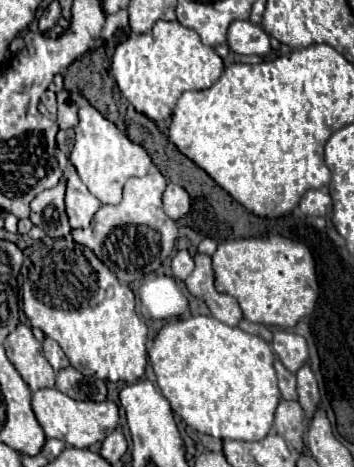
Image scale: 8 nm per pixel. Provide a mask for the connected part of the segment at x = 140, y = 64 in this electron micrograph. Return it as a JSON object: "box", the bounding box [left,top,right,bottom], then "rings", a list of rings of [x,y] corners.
{"box":[112,20,224,122],"rings":[[[158,20],[148,34],[130,36],[118,44],[112,58],[112,76],[122,96],[154,122],[168,120],[178,98],[186,90],[210,88],[222,74],[224,64],[214,48],[204,46],[200,36],[180,22]]]}

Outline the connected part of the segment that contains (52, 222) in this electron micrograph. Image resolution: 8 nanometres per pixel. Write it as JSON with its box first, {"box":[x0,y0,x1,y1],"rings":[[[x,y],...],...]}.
{"box":[30,180,70,238],"rings":[[[62,180],[58,186],[38,194],[30,204],[32,224],[40,226],[52,238],[64,238],[70,234],[68,216],[64,210],[64,190],[66,182]]]}

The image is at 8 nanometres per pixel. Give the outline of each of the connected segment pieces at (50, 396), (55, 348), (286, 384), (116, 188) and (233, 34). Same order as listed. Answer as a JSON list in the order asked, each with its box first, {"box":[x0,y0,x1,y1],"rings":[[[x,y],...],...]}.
[{"box":[32,388,118,448],"rings":[[[42,388],[32,394],[32,410],[44,428],[46,438],[64,440],[76,448],[88,448],[96,442],[102,442],[118,426],[118,406],[110,400],[104,402],[78,402],[62,394],[56,388]]]},{"box":[44,336,70,370],"rings":[[[48,336],[44,338],[44,356],[48,358],[48,362],[52,364],[54,370],[62,370],[62,368],[66,368],[70,364],[66,354],[62,352],[62,348],[52,338],[48,338]]]},{"box":[274,360,298,400],"rings":[[[280,360],[274,362],[276,374],[278,374],[278,386],[282,392],[284,400],[298,400],[298,392],[296,392],[296,376],[284,368],[284,364]]]},{"box":[70,102,152,204],"rings":[[[88,102],[80,104],[80,122],[76,126],[76,144],[70,154],[70,162],[76,166],[86,188],[102,204],[118,204],[122,200],[124,182],[132,176],[146,176],[152,166],[152,160],[148,158],[146,150],[130,142],[124,132],[120,132]]]},{"box":[228,20,270,56],"rings":[[[250,20],[232,22],[228,28],[228,46],[236,54],[258,54],[266,56],[270,52],[270,38],[262,26],[252,24]]]}]

